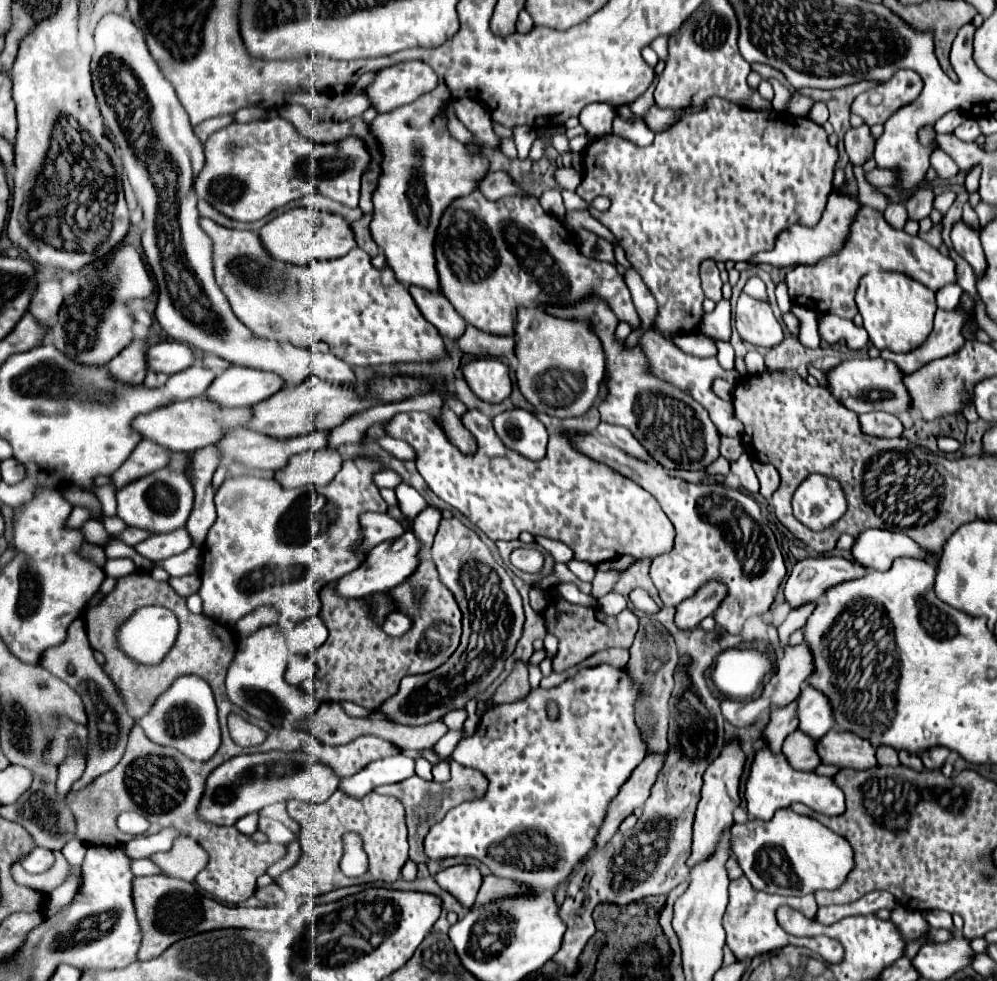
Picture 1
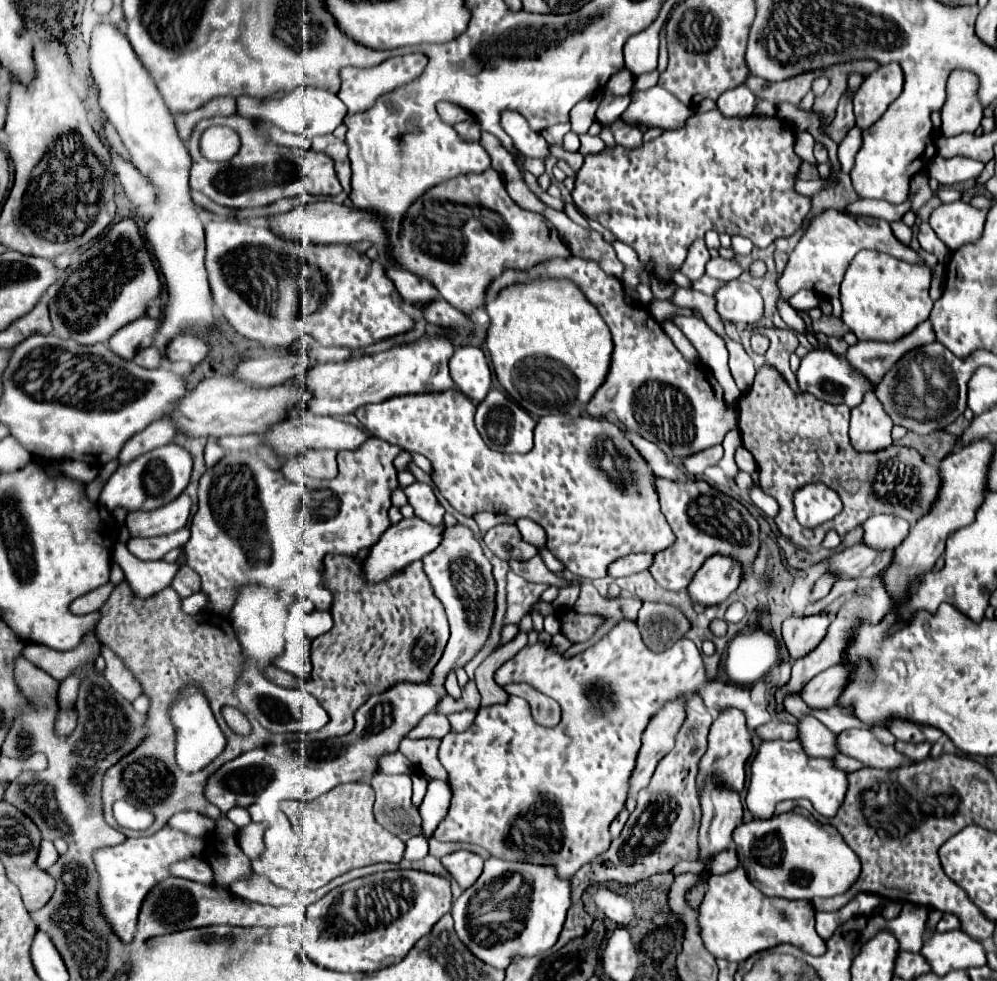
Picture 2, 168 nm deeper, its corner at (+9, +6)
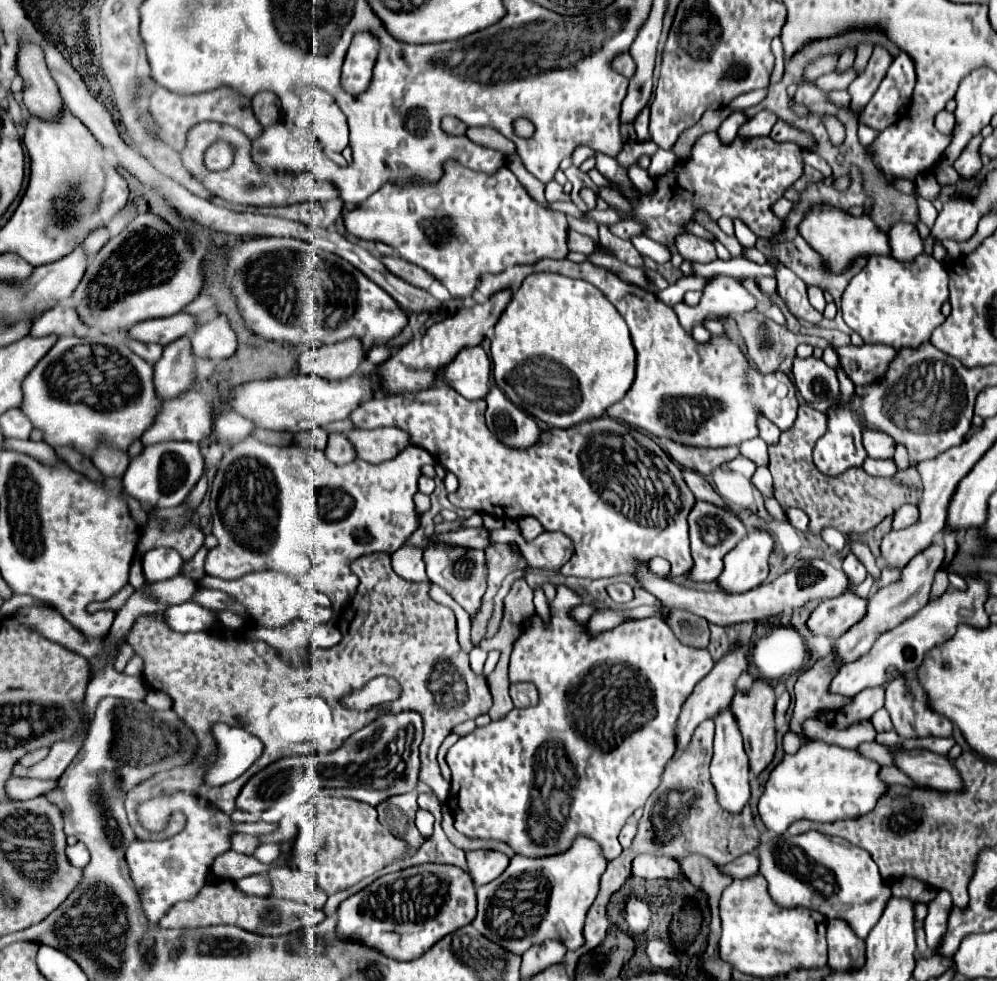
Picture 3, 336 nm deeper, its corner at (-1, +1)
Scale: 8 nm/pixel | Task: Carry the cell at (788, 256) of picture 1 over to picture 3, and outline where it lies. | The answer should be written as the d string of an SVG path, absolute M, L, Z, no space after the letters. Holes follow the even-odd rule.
M739 218L733 220L733 224L735 224L735 238L737 238L745 248L753 248L755 242L757 242L757 238L755 238L755 234L749 230L749 226L747 226L745 222L739 222Z

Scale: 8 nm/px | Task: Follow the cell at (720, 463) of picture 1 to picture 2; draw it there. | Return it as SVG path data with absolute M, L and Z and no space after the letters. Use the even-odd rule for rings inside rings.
M715 445L715 447L709 447L709 449L701 451L701 453L695 453L695 455L687 457L687 459L683 459L683 465L685 465L685 469L689 473L701 475L707 467L719 463L721 457L723 457L723 447L721 445Z

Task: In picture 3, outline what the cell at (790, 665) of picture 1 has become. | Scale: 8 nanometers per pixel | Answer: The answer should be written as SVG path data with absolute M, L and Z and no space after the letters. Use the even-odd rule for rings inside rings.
M847 592L839 598L823 600L813 610L807 626L813 634L825 634L829 638L843 636L855 622L867 614L867 598L859 598L853 592Z

